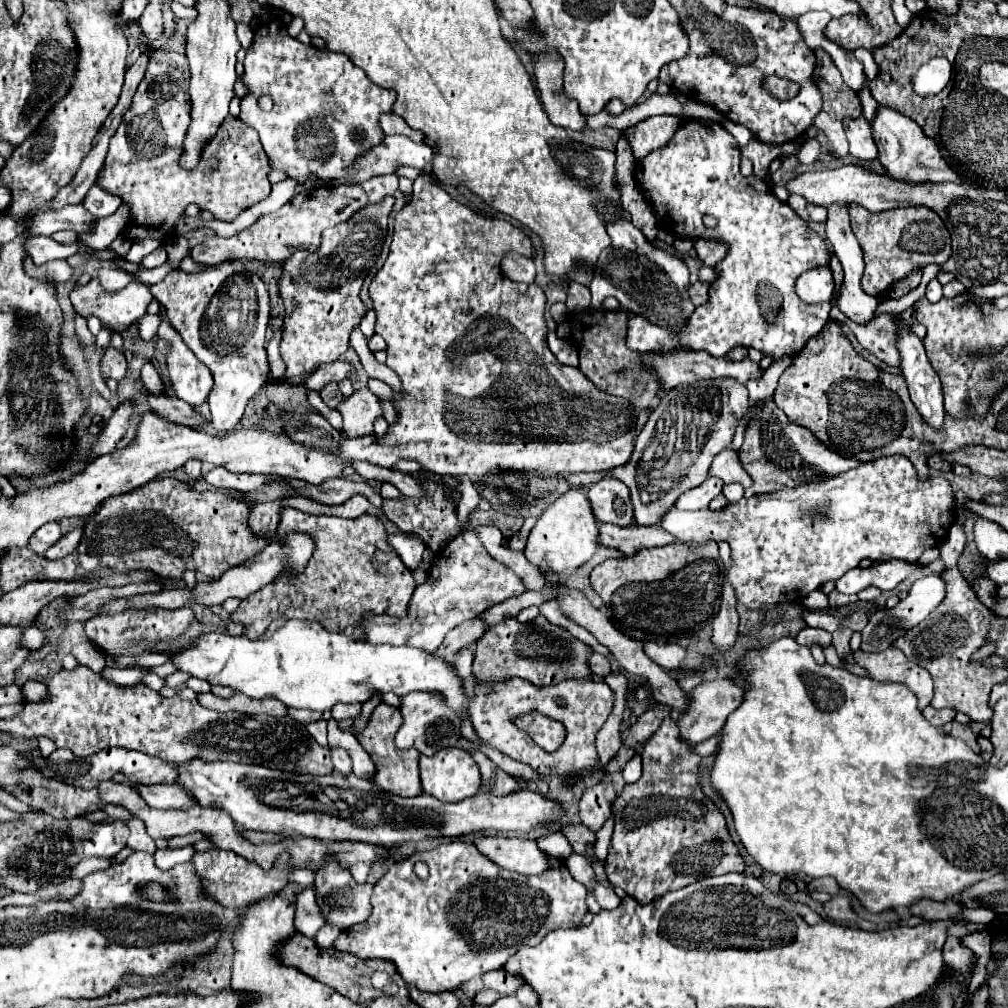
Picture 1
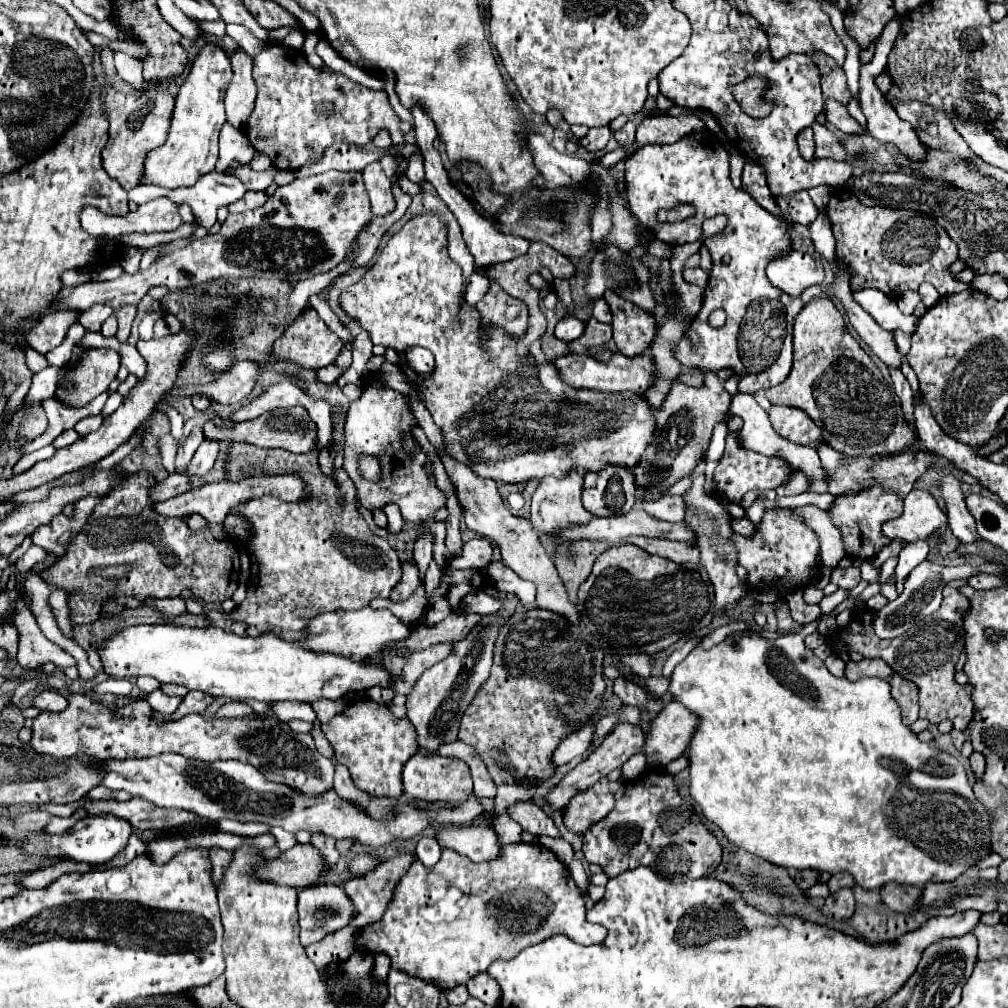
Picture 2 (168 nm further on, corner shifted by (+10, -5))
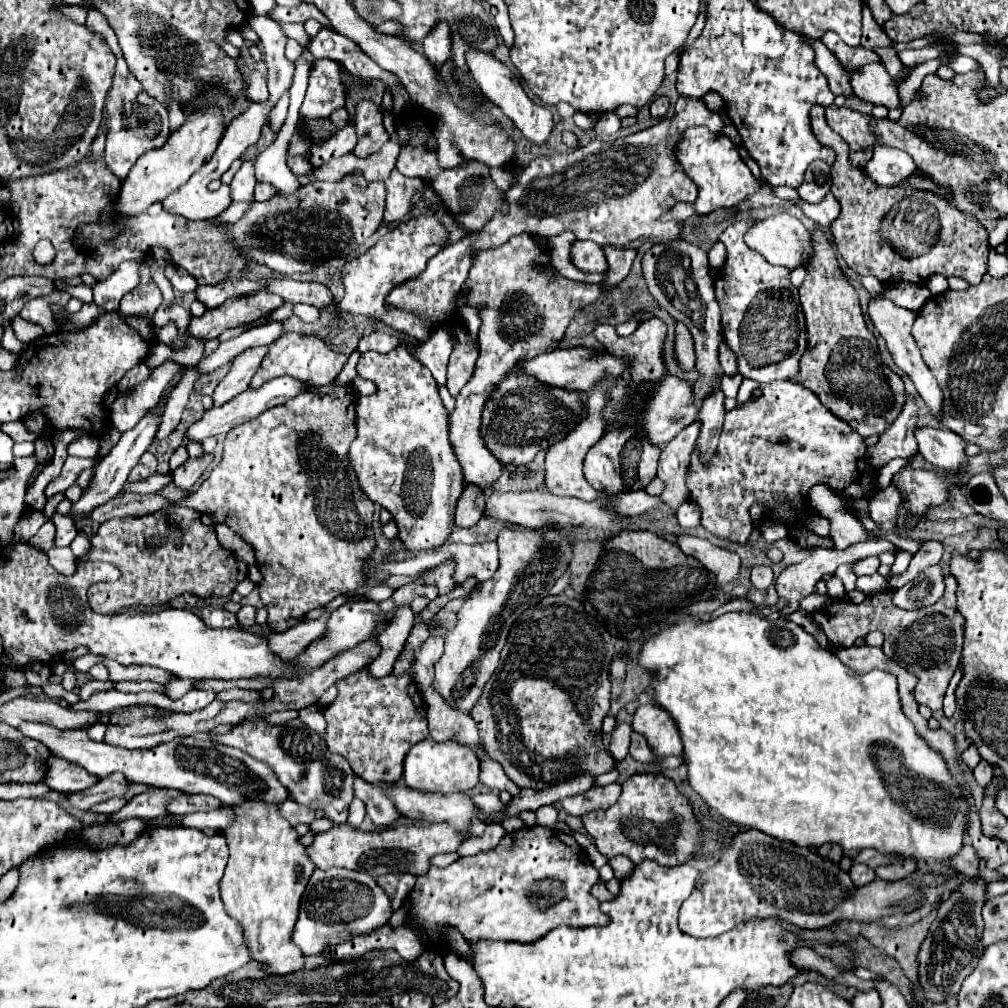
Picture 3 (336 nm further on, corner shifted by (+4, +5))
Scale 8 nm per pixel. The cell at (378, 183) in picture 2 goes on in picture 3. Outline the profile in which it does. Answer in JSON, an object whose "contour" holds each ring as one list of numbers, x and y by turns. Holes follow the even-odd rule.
{"contour":[[392,170,390,178,386,178,386,212,384,222,396,222,410,212,410,198,422,186,418,178,406,178,398,170]]}

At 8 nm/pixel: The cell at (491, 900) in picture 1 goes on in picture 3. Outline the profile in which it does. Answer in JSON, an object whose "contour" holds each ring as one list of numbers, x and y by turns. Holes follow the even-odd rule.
{"contour":[[540,826,522,828,518,832,506,834,500,844,488,852,458,858,446,868,430,868,426,876,418,876,414,890,408,894,410,908,406,916,406,926,410,930,414,930,416,926,420,938,424,942,428,938,428,946,442,944,448,926,456,928,468,944,478,944,478,940,534,942,562,924,574,928,604,926,608,924,608,916,602,914,600,902,590,894,590,888,596,882,598,870,592,866,574,836]]}

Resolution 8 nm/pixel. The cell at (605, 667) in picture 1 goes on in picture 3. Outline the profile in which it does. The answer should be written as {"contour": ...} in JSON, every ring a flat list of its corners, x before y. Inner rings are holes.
{"contour":[[644,772,630,776,622,784,620,800,610,810,584,814,582,822,600,854,606,858,624,854,634,864,650,858,664,866,680,866,702,850,698,844,702,828,694,816,690,800,682,796,676,784,664,774]]}

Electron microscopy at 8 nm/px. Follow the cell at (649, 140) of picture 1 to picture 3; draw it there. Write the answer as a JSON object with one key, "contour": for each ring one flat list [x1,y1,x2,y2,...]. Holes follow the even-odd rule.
{"contour":[[656,98,652,104,650,104,650,114,652,118,664,118,668,110,668,98]]}

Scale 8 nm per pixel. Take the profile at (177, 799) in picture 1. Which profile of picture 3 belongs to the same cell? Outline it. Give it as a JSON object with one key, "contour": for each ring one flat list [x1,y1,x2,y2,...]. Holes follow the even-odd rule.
{"contour":[[52,758,50,760,50,774,46,776,46,784,62,794,74,794,74,792,82,792,90,786,94,786,100,778,96,778,94,774,86,772,82,766,68,762,64,758]]}

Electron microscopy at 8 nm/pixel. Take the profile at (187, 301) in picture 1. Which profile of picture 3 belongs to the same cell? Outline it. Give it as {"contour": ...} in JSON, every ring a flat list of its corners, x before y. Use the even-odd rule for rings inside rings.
{"contour":[[202,454,198,458,188,458,180,468,176,468,172,472,172,478,174,478,174,484,182,490,190,490,192,484,202,476,202,472,210,466,210,462,214,460,214,454]]}

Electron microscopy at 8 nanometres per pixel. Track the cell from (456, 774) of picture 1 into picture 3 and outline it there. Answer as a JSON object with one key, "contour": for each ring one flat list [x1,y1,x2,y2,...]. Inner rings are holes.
{"contour":[[422,740,410,748,410,752,404,758,404,782,406,786,414,790,424,792,462,792,468,794,472,788,478,786,478,774,480,774,480,760,478,756,464,746,452,744,452,742,434,742,434,740]]}

